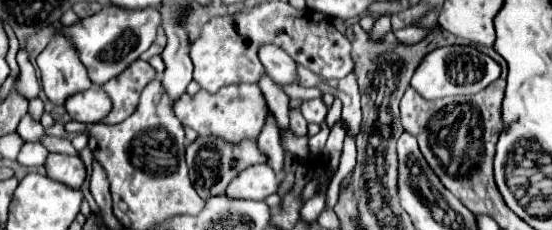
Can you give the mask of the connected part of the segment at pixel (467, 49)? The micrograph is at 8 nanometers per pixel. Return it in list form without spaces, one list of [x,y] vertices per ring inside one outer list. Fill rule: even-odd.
[[[451,45],[451,47],[439,47],[423,59],[423,63],[417,67],[411,87],[423,97],[423,99],[439,99],[447,95],[473,95],[487,85],[491,85],[495,79],[499,79],[501,67],[485,53],[477,51],[471,45]]]

